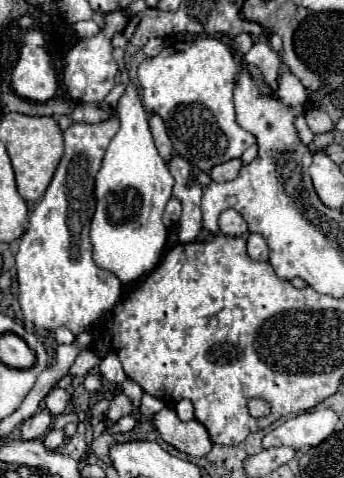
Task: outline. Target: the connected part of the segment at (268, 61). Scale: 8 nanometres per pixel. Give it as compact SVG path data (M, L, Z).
M255 43L247 55L243 55L245 63L253 63L255 67L261 69L265 81L275 83L279 75L279 55L271 49L269 43Z

